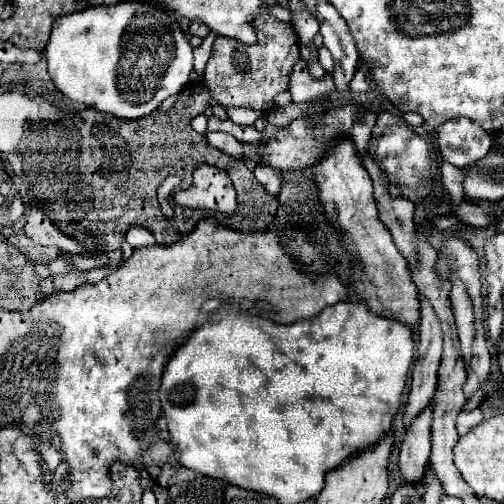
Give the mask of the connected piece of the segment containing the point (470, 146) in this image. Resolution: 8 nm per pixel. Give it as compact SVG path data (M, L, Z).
M468 118L450 119L436 134L442 156L458 168L470 168L474 162L480 162L494 146L494 134L488 134Z

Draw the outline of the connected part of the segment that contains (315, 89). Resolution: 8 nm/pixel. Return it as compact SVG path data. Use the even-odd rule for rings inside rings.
M300 60L298 66L294 66L294 74L290 76L290 94L294 102L312 102L320 100L324 96L330 96L336 92L334 80L330 74L316 80L308 74L306 62Z

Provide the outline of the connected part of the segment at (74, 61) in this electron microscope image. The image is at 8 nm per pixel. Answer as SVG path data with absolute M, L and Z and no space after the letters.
M120 2L114 6L92 6L64 14L56 18L44 54L48 58L48 74L64 96L116 118L136 120L152 114L162 100L180 92L182 86L188 84L192 72L192 46L188 38L176 18L154 2Z

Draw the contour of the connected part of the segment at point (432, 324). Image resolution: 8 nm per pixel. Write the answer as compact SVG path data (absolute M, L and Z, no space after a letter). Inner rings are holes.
M418 294L420 300L420 322L418 322L418 346L416 346L416 362L412 370L412 384L408 402L404 408L404 424L424 410L438 382L438 366L442 358L442 328L440 320L434 314L428 298Z

